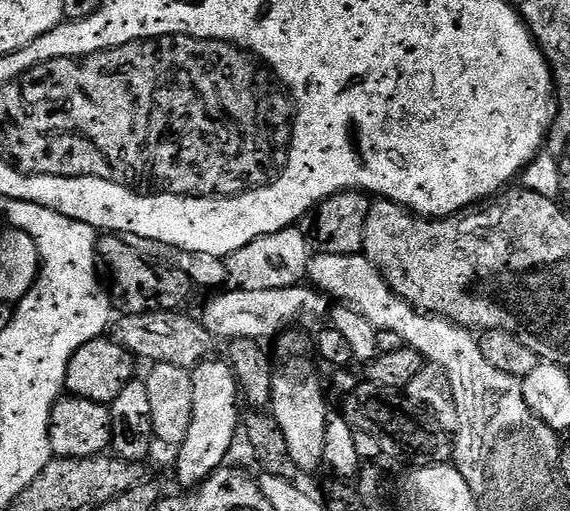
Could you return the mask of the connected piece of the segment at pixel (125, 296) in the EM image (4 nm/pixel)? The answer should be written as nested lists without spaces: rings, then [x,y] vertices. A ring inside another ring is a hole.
[[[116,234],[101,235],[96,242],[98,268],[106,281],[106,291],[113,309],[126,316],[179,309],[180,303],[188,296],[187,290],[184,289],[185,277],[181,276],[175,268],[158,264],[151,258],[140,264],[138,254],[141,249],[136,246],[131,247],[127,243],[131,244],[127,239]]]

